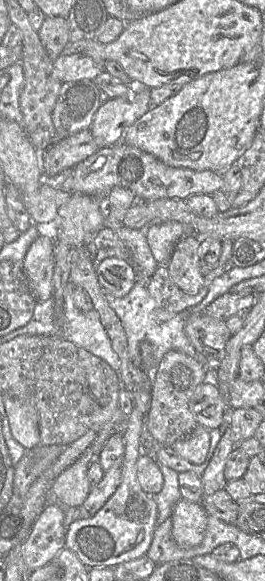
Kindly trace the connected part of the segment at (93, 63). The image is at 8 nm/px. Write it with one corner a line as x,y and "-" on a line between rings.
76,53
60,54
53,61
53,76
61,83
81,79
92,79
104,70
106,60
96,60
93,57

